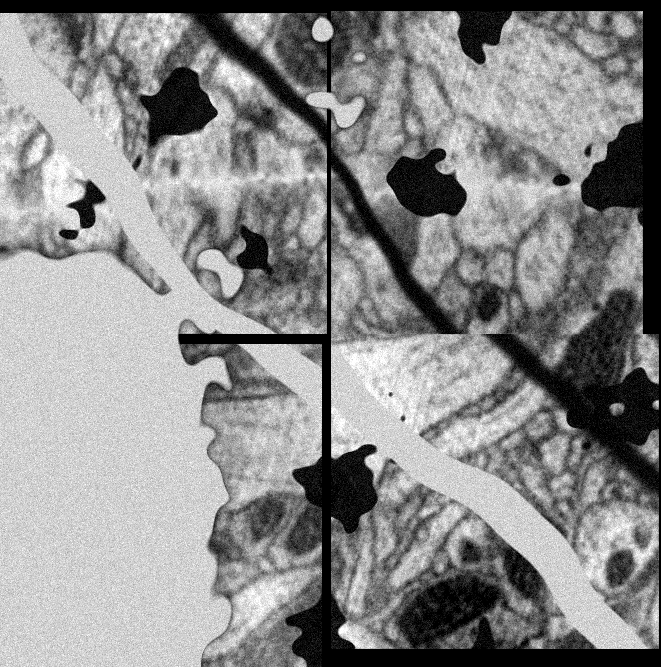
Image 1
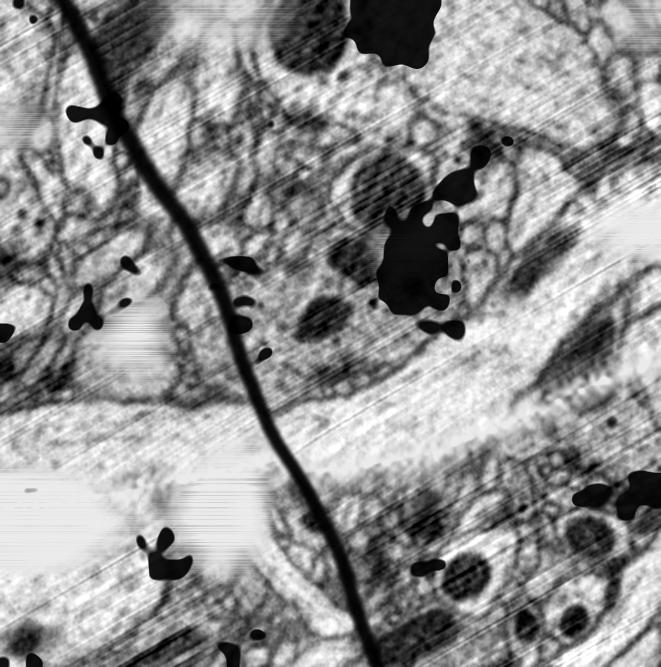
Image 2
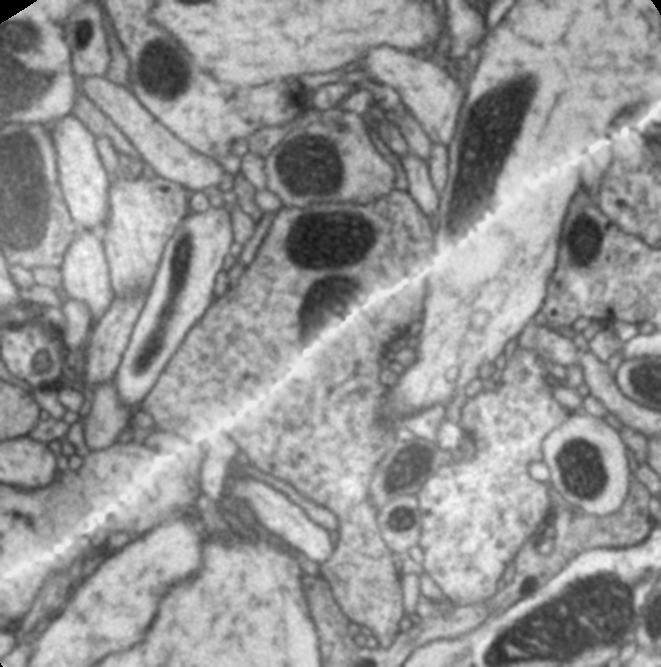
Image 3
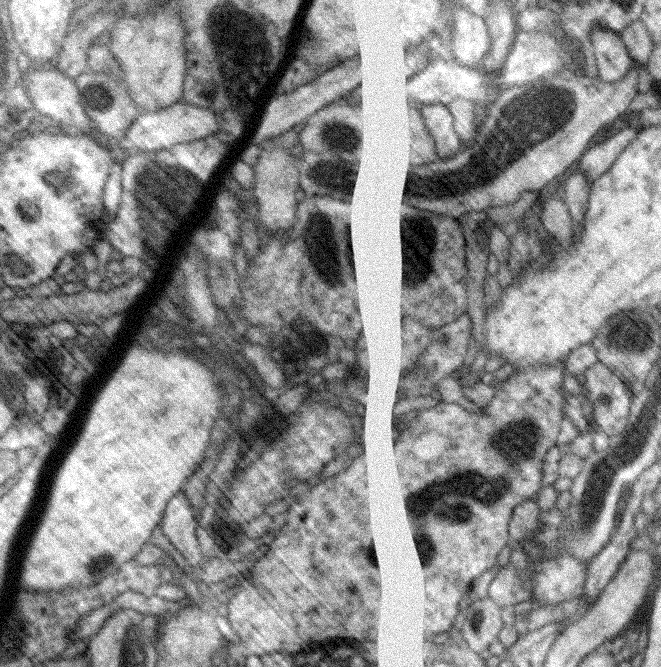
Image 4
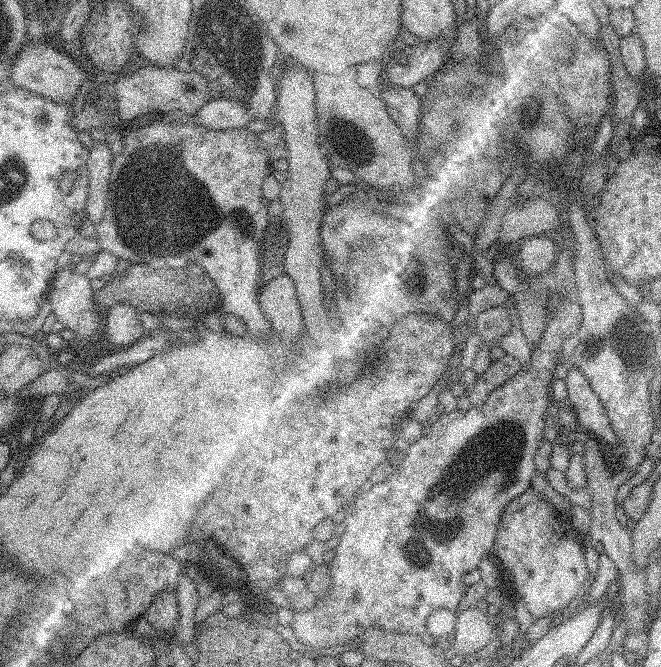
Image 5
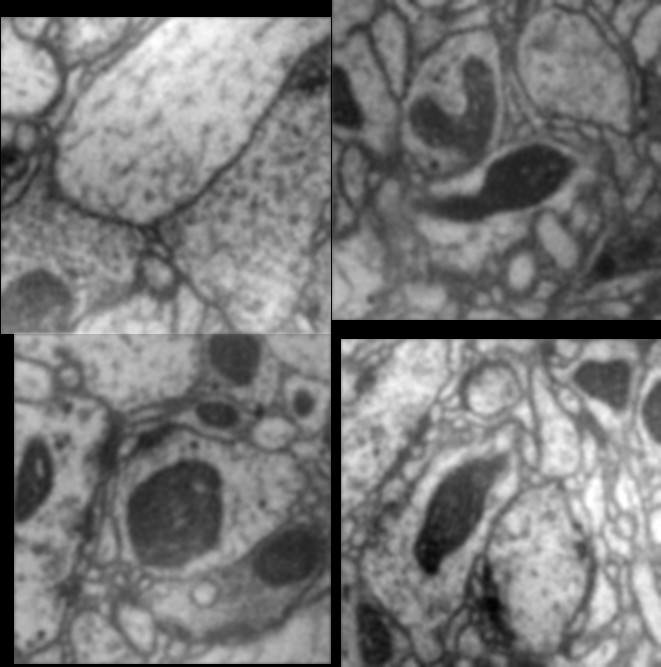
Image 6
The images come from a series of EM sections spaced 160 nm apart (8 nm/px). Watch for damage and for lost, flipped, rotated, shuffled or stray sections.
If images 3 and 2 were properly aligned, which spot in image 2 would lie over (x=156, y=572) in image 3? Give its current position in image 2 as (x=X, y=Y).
(x=52, y=451)

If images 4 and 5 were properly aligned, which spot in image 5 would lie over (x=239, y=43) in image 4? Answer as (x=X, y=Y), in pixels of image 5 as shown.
(x=242, y=42)

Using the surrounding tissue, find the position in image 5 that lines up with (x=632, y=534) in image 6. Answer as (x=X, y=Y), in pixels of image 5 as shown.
(x=628, y=522)

